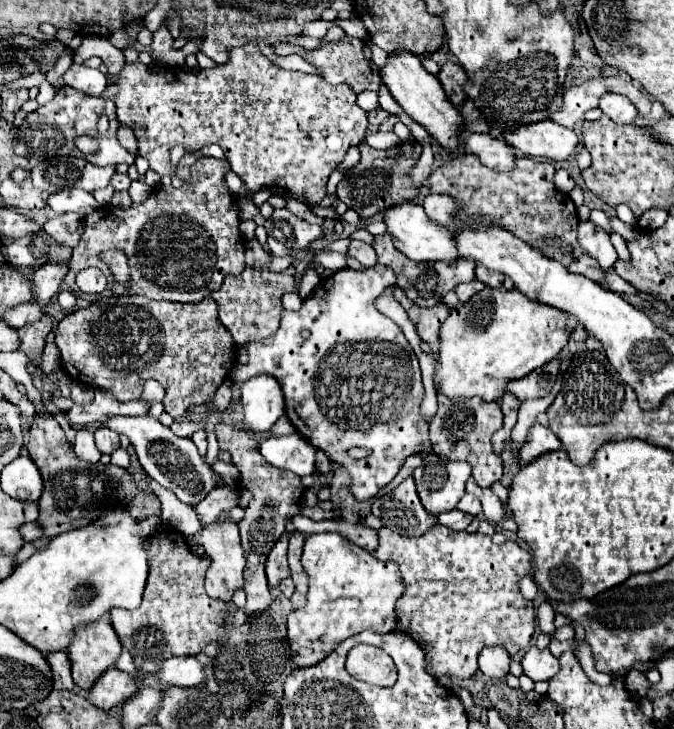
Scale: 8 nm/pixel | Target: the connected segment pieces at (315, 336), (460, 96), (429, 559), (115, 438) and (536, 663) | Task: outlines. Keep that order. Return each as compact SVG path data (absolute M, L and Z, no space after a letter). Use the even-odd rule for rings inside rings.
M373 265L369 269L363 269L363 271L353 271L353 269L341 269L337 273L333 273L331 277L327 277L325 281L319 283L319 287L313 291L313 295L303 301L303 307L301 311L283 311L283 317L281 317L281 327L277 333L261 339L259 343L249 343L247 345L247 351L249 351L249 363L247 365L235 365L233 371L231 371L231 381L237 381L237 383L243 383L247 379L251 379L253 375L259 375L259 373L269 373L269 375L275 375L277 381L281 383L283 387L283 393L285 393L285 413L291 421L291 425L307 439L311 441L317 449L325 451L327 457L343 467L349 469L351 473L351 493L355 495L355 499L359 501L367 501L371 497L377 495L379 489L383 489L387 483L393 481L393 477L399 473L399 469L403 467L405 459L409 455L415 455L415 453L431 453L431 441L429 441L429 423L427 419L421 415L421 401L425 397L425 391L423 391L423 383L421 383L421 369L419 369L419 361L417 361L417 355L413 353L411 345L407 343L403 331L399 329L399 325L395 321L391 321L389 317L381 315L375 307L373 307L373 301L389 287L395 287L395 275L393 271L389 271L389 267L385 265ZM351 447L365 447L371 451L371 455L367 455L365 459L351 459L349 457L349 449Z
M447 61L447 63L441 67L441 71L439 71L437 77L439 77L439 81L441 81L447 97L451 99L451 103L453 103L455 107L459 107L459 105L467 99L465 91L461 91L461 87L465 85L465 71L463 71L463 67L461 67L459 63Z
M433 525L421 537L401 537L399 533L383 527L379 529L379 549L373 551L377 559L395 561L399 565L401 577L405 581L405 595L397 601L397 617L407 615L411 625L407 633L427 643L427 671L433 677L457 677L467 679L477 671L477 655L481 649L491 645L501 645L513 657L517 651L525 649L535 633L535 607L519 593L519 581L527 577L533 569L531 553L521 549L517 543L507 541L495 545L491 537L481 533L453 531L445 525Z
M97 429L95 431L95 443L97 443L97 449L101 453L113 453L115 449L121 447L119 435L111 429Z
M531 647L521 659L523 671L531 681L549 681L559 671L559 659L551 655L549 649Z

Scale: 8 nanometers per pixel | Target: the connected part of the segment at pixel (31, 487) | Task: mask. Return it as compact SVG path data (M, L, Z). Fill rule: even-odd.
M19 457L11 461L1 473L3 491L19 501L37 503L43 491L43 479L37 473L37 465L31 457Z

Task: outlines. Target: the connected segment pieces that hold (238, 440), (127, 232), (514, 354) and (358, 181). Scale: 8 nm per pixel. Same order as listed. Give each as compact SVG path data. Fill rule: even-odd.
M217 423L215 433L219 439L219 445L223 449L229 449L233 455L233 465L239 469L239 507L243 507L245 517L237 523L239 533L241 533L241 543L243 551L247 557L247 567L245 567L245 593L247 593L247 605L245 611L257 611L257 609L267 609L271 605L271 593L265 577L265 561L281 533L285 531L285 523L301 513L301 495L305 491L301 477L293 475L291 471L277 469L269 465L261 453L257 451L257 435L253 431L239 429L235 425L227 423Z
M199 159L193 169L195 185L193 189L183 183L183 187L165 187L157 185L149 199L133 205L131 209L119 209L113 205L99 207L97 213L91 213L85 219L85 233L81 237L81 243L77 249L73 249L71 259L71 275L79 271L96 267L101 269L108 277L107 289L100 294L100 297L110 296L114 293L129 295L145 295L149 299L157 301L179 301L179 303L195 303L201 299L211 297L211 293L221 287L225 275L239 275L245 269L245 247L241 247L241 233L239 233L239 205L237 199L231 197L225 175L231 171L227 159ZM109 249L121 249L129 259L129 285L122 285L115 281L106 264L99 259L101 253Z
M485 287L473 299L469 299L463 307L453 309L451 315L445 319L439 339L441 339L441 349L439 349L439 363L435 371L435 387L445 391L449 399L453 397L481 397L485 401L501 401L503 389L509 381L521 379L533 369L549 363L555 359L561 349L567 345L571 327L569 327L569 317L565 311L557 311L549 305L543 303L533 303L527 295L521 295L517 289L503 289L503 287Z
M361 143L359 151L361 151L359 163L353 165L349 169L349 173L345 175L345 179L337 185L339 201L343 201L349 209L355 209L359 213L359 217L369 219L369 217L385 211L391 205L405 203L405 201L419 197L421 189L417 185L413 185L409 179L409 173L421 155L419 143L401 143L401 145L395 145L385 151L377 151L377 149L369 147L367 143Z

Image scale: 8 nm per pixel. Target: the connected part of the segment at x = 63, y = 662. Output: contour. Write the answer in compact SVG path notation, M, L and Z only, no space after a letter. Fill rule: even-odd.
M65 651L51 653L51 655L47 655L47 661L53 669L53 687L73 691L75 683L73 683L73 677L71 677L71 663L69 663L67 653Z

